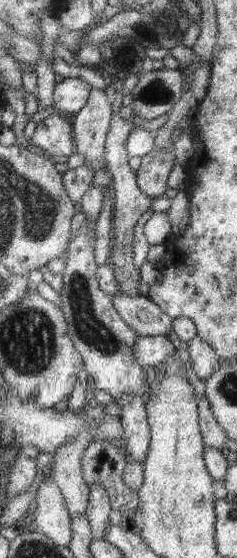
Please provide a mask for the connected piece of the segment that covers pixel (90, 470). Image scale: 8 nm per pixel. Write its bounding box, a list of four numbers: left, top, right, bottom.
[82,440,140,534]

